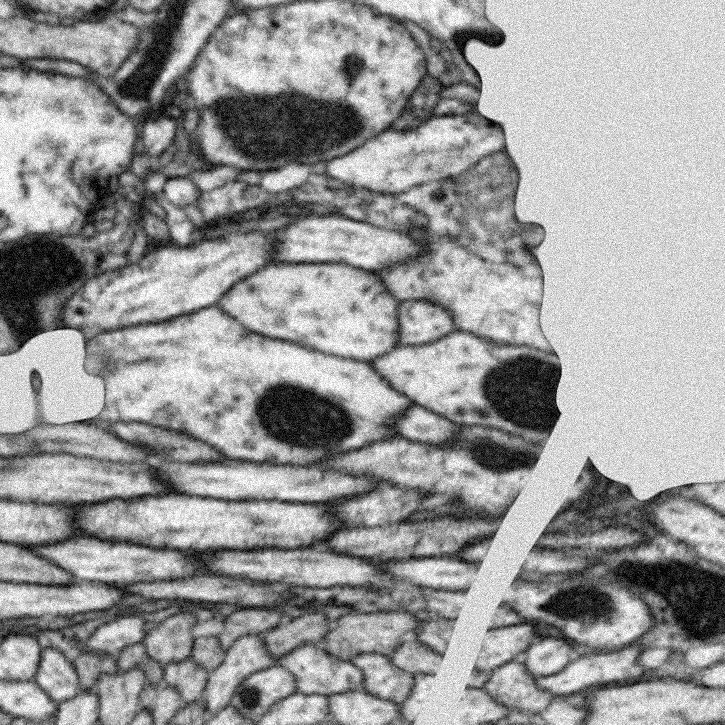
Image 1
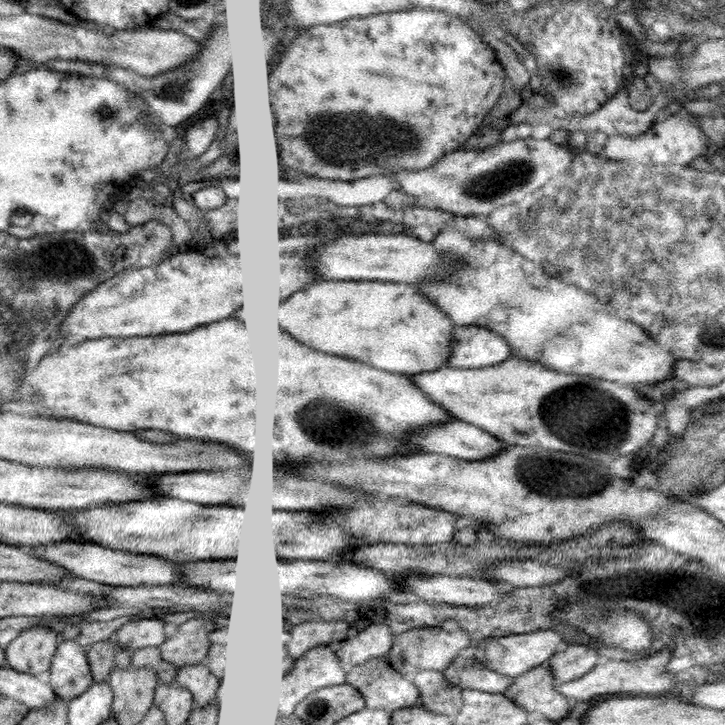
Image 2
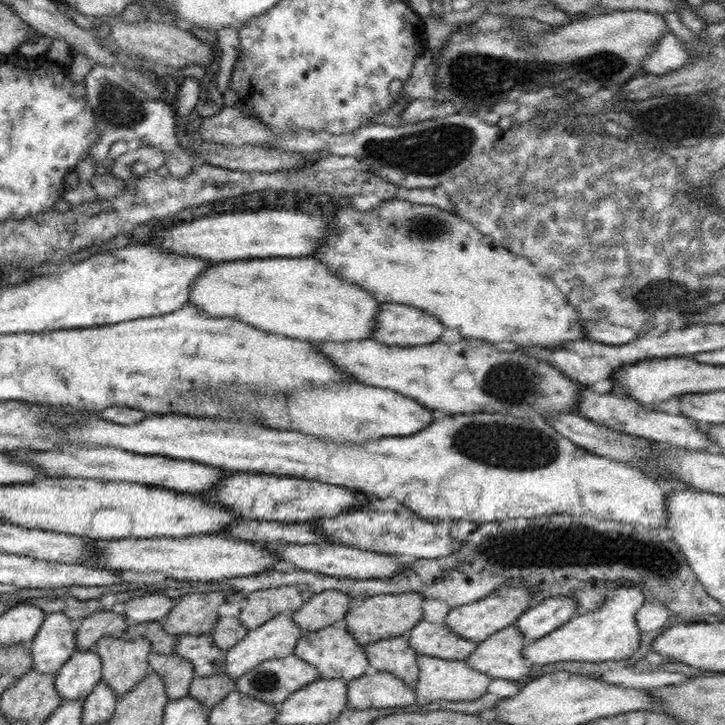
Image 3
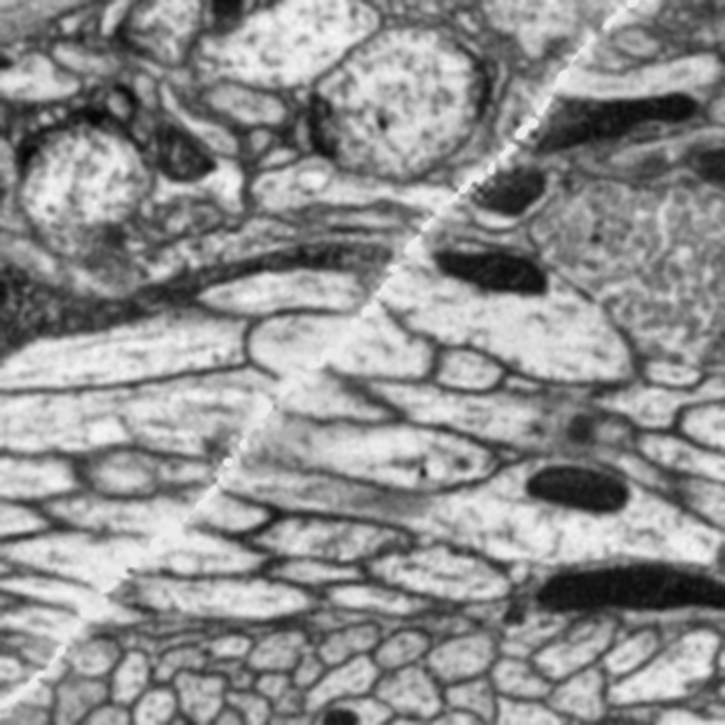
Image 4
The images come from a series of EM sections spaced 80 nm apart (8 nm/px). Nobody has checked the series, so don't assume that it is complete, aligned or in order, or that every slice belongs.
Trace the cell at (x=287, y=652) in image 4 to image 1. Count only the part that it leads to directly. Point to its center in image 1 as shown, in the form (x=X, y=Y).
(x=173, y=640)

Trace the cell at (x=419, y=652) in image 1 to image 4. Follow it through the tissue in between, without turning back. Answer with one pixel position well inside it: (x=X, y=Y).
(x=516, y=678)

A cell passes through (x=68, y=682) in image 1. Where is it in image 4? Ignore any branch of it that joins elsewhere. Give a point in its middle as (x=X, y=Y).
(x=132, y=675)

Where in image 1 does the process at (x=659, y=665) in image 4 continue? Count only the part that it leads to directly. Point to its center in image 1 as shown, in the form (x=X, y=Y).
(x=620, y=665)

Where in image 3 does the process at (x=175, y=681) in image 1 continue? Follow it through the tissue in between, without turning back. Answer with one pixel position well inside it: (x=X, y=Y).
(x=207, y=657)

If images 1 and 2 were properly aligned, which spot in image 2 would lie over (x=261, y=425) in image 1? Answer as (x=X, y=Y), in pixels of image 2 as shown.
(x=296, y=432)

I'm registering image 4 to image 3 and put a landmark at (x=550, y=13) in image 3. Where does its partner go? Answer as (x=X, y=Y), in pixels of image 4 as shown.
(x=627, y=56)

